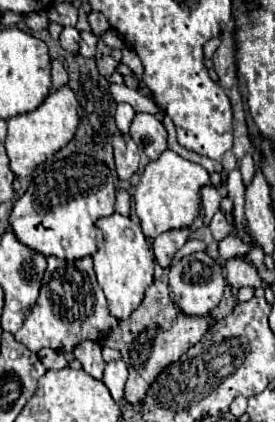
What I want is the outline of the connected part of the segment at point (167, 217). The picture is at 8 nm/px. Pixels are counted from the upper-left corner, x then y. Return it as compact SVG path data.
M172 150L162 152L158 160L150 162L140 176L140 182L134 192L134 208L136 216L140 218L144 236L154 240L168 230L188 228L200 212L200 188L208 182L208 172L200 164L188 162Z

